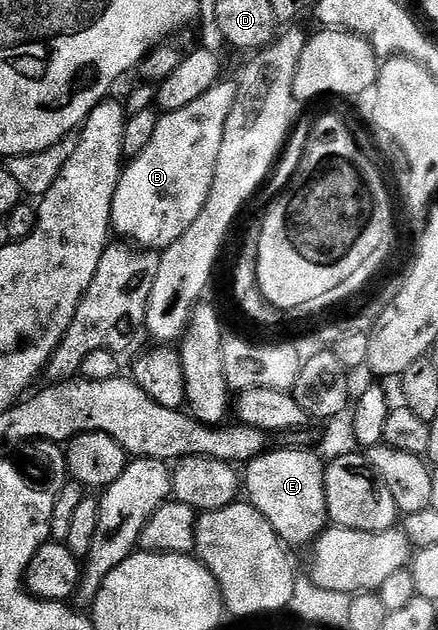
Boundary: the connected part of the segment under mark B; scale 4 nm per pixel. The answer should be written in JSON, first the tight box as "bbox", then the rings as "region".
{"bbox":[112,78,238,250],"region":[[[228,78],[222,79],[203,98],[195,98],[191,106],[183,106],[183,110],[164,113],[155,126],[155,134],[151,134],[151,142],[138,156],[132,157],[124,165],[119,186],[113,199],[112,231],[118,237],[132,242],[142,250],[164,250],[171,246],[177,238],[199,216],[211,194],[212,180],[215,178],[216,160],[219,158],[220,146],[223,144],[224,124],[232,112],[236,101],[238,85]]]}

